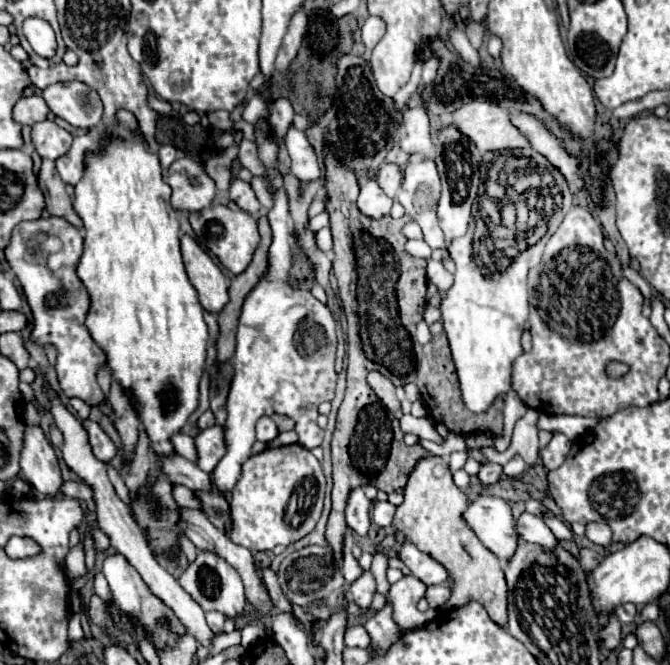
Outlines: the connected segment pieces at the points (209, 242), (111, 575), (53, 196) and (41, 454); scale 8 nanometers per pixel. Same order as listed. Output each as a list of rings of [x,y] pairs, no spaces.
[[[211,205],[197,213],[191,213],[189,221],[197,235],[197,241],[203,243],[213,255],[217,255],[217,259],[221,261],[223,267],[227,267],[235,275],[247,269],[247,265],[253,257],[253,251],[259,243],[259,231],[257,231],[255,217],[251,217],[249,213],[245,213],[241,209],[231,211],[225,205]]]
[[[113,553],[113,555],[107,555],[105,561],[103,561],[103,575],[107,577],[109,581],[109,589],[111,589],[111,595],[115,599],[115,603],[119,605],[119,609],[131,617],[137,617],[149,631],[151,631],[151,639],[153,639],[153,645],[157,649],[165,647],[165,645],[171,645],[173,643],[173,637],[171,633],[179,633],[183,635],[185,633],[185,627],[177,621],[175,613],[163,605],[163,601],[159,601],[145,585],[145,581],[139,577],[139,573],[127,565],[127,559],[121,555],[121,553]]]
[[[43,159],[41,165],[41,173],[39,173],[39,185],[45,193],[45,201],[47,201],[47,211],[55,217],[63,217],[65,221],[69,221],[71,225],[75,225],[77,229],[83,227],[79,215],[73,211],[71,205],[71,197],[65,191],[65,183],[59,177],[57,169],[55,169],[55,161]]]
[[[25,427],[25,447],[21,453],[23,477],[47,499],[63,495],[61,469],[51,443],[47,441],[41,427]]]

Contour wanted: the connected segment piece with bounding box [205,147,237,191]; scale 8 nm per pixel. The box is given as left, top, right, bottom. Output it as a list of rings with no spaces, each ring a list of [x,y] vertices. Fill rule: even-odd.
[[[229,147],[223,153],[219,153],[217,157],[211,157],[205,161],[205,171],[209,173],[209,177],[215,181],[219,191],[227,191],[229,183],[231,183],[231,163],[237,157],[237,149]]]

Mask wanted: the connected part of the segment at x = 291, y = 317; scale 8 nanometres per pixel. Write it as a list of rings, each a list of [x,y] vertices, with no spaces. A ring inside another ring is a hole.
[[[273,189],[271,193],[273,207],[267,211],[273,231],[269,267],[243,301],[233,355],[235,373],[227,395],[227,453],[213,471],[213,483],[221,495],[237,485],[241,477],[241,465],[251,457],[251,447],[255,443],[255,423],[259,417],[271,416],[273,413],[289,415],[295,419],[299,445],[307,449],[321,445],[323,429],[317,425],[317,407],[319,403],[333,399],[337,383],[335,319],[325,303],[315,299],[309,291],[301,291],[291,285],[289,273],[295,261],[295,251],[289,243],[293,241],[289,197],[285,189]]]

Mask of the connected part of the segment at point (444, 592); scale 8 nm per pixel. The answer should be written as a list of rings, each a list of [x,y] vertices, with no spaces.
[[[431,585],[431,587],[427,587],[425,599],[431,609],[439,609],[449,599],[449,595],[451,595],[451,591],[447,585]]]

